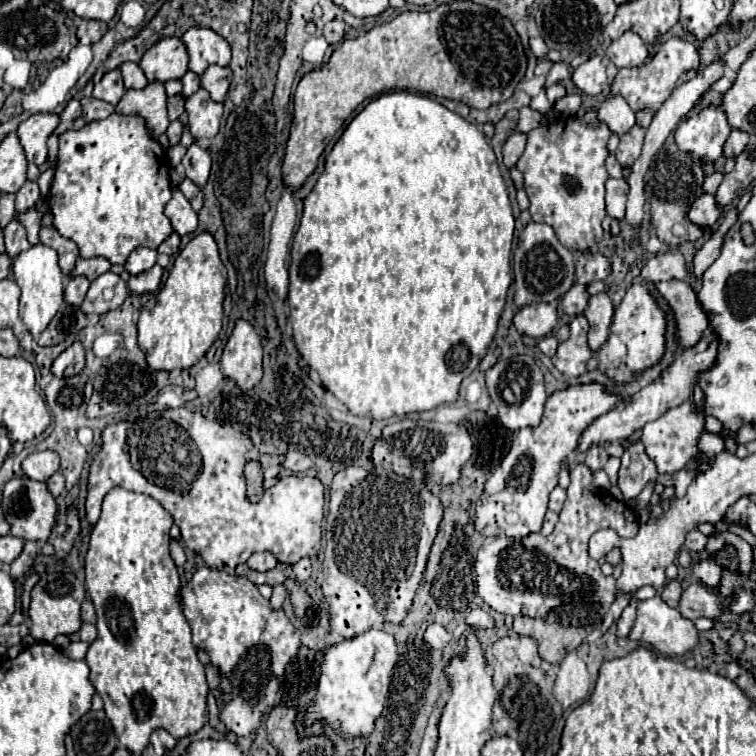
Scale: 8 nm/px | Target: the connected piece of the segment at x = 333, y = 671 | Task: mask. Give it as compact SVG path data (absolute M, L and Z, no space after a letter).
M368 630L328 648L322 662L322 676L318 680L318 694L304 722L312 724L320 718L344 736L368 736L388 700L396 658L396 640L384 630Z

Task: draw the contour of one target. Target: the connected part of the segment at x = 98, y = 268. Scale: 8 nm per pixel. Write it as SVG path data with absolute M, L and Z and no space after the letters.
M96 256L96 258L80 258L78 260L78 264L76 264L76 268L74 268L74 272L70 274L70 276L86 276L88 280L94 280L94 278L98 278L102 272L108 272L110 270L110 262L106 260L106 258L102 258L102 256Z

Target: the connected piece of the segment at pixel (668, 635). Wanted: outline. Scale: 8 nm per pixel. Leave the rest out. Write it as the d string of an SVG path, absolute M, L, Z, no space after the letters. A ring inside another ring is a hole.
M658 594L650 600L644 600L638 604L638 616L634 622L634 628L630 632L632 640L642 640L652 644L660 654L666 656L682 656L684 652L692 650L698 644L698 630L692 620L684 618L676 608L670 608Z

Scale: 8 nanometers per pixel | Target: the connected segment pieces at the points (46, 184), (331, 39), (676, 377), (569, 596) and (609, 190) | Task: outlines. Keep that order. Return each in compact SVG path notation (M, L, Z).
M51 166L45 172L41 173L38 178L38 185L42 196L47 197L54 179L55 166Z
M334 18L324 24L324 38L328 44L340 42L344 38L344 32L346 32L346 22L342 18Z
M708 328L704 332L704 336L700 338L700 342L692 348L686 348L682 354L676 356L676 360L656 378L652 380L648 386L644 386L640 392L636 392L634 396L630 396L628 400L622 400L616 408L612 408L610 412L606 412L604 416L596 418L586 432L582 434L582 440L578 444L578 450L588 450L590 444L604 444L604 442L618 442L622 438L628 438L634 430L644 428L644 424L656 420L658 416L662 416L668 408L674 408L682 402L686 402L690 398L692 392L692 384L696 382L698 374L706 368L710 368L710 364L714 364L714 356L718 350L718 338L714 336L714 332Z
M578 464L570 470L568 498L560 512L560 522L550 536L530 534L524 538L508 538L502 534L484 542L474 564L478 594L490 608L502 614L524 614L532 618L546 618L550 610L570 602L612 604L616 600L616 580L602 574L600 564L588 556L586 542L600 528L612 528L618 534L638 532L636 516L632 506L612 498L606 490L596 488L590 468Z
M608 178L606 180L606 210L616 220L624 218L624 204L626 204L628 190L630 190L630 186L628 186L626 178Z

